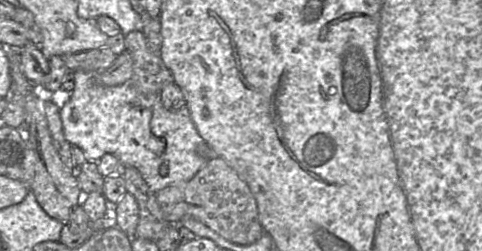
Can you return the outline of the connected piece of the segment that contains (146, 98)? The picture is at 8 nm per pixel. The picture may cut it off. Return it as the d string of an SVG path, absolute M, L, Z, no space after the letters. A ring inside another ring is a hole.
M73 72L74 89L70 99L60 108L65 139L79 147L87 161L98 162L103 155L111 154L124 165L136 168L154 193L178 182L188 182L207 164L208 160L197 154L197 147L206 142L197 131L187 106L178 111L169 111L162 105L158 94L142 93L130 82L111 87L99 85L94 80L94 74ZM163 163L168 165L165 176L159 173Z

